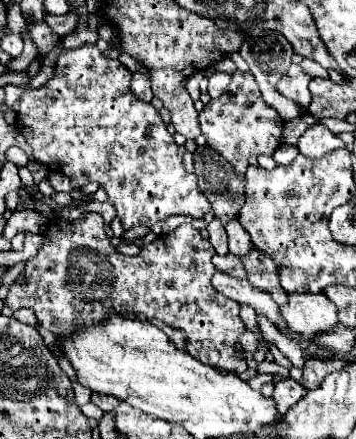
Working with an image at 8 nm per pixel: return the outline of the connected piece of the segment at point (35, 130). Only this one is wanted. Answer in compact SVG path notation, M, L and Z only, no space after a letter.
M96 44L62 50L54 66L54 76L42 88L22 94L16 124L32 146L34 160L66 174L74 190L88 182L98 182L116 208L124 230L136 224L154 224L172 214L202 218L210 212L210 202L206 202L206 196L198 190L196 174L188 174L182 166L184 146L178 146L168 134L158 110L130 92L130 80L132 74L118 60L104 58Z

